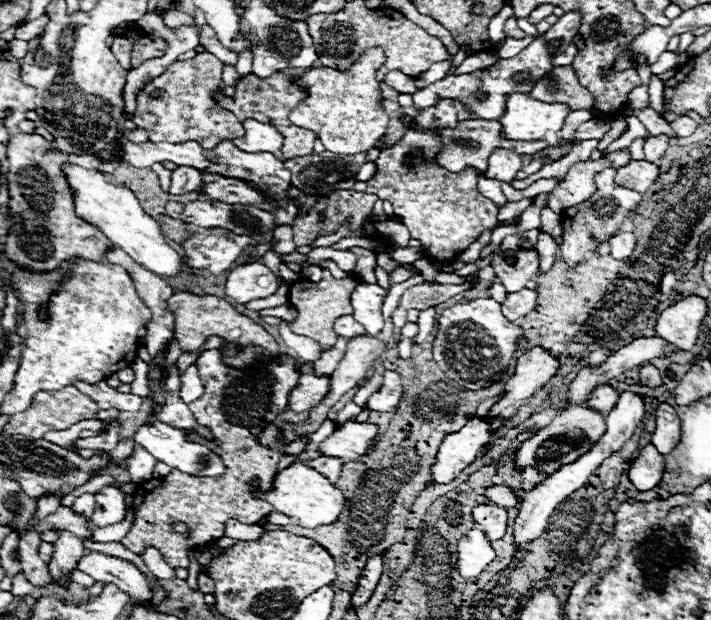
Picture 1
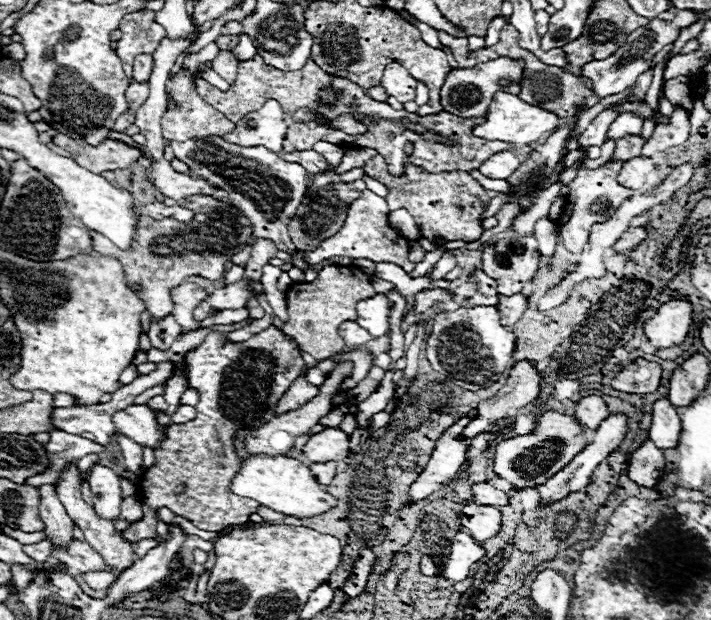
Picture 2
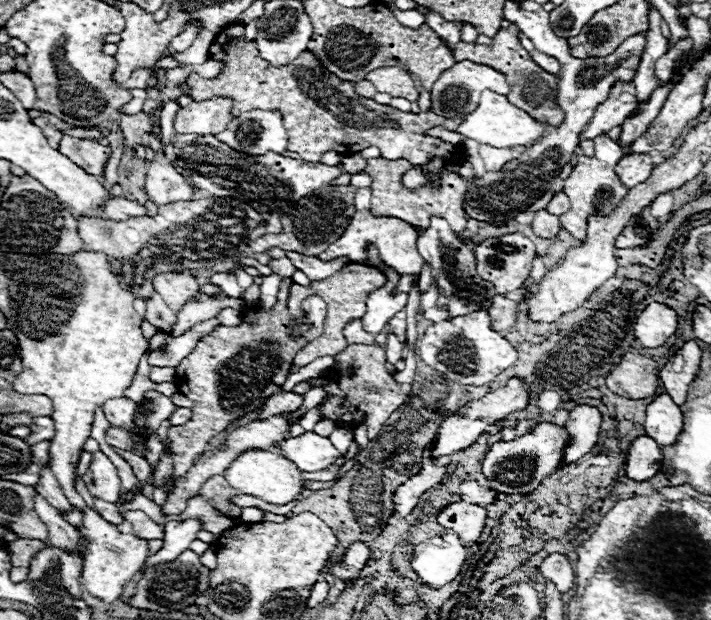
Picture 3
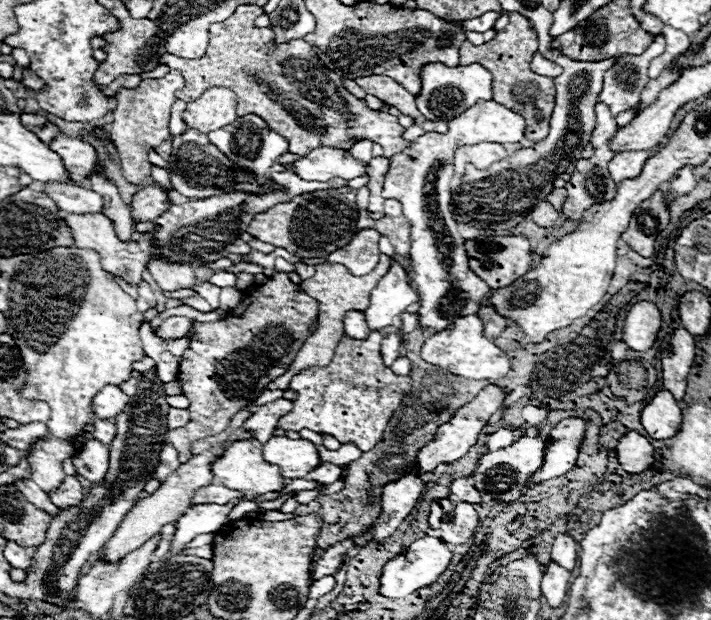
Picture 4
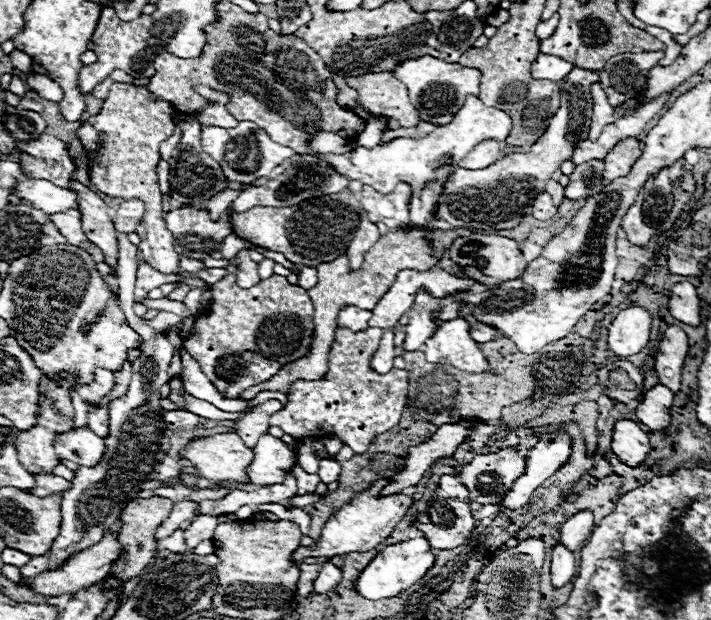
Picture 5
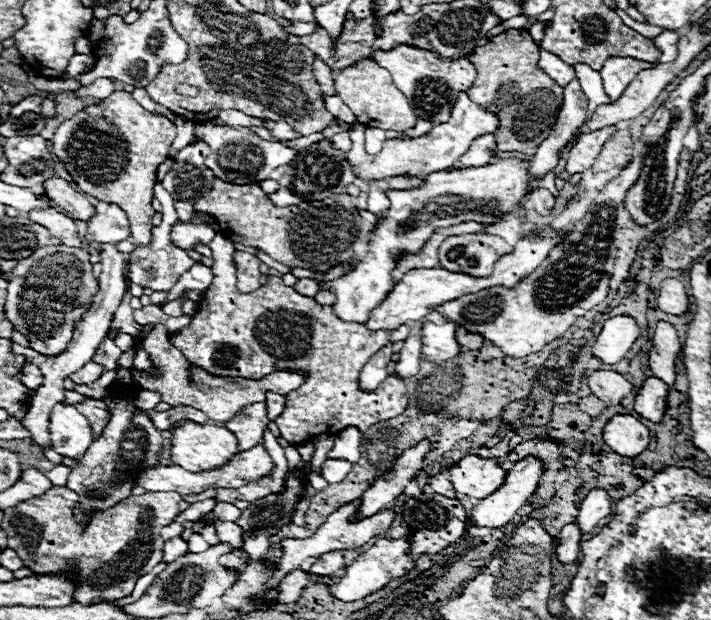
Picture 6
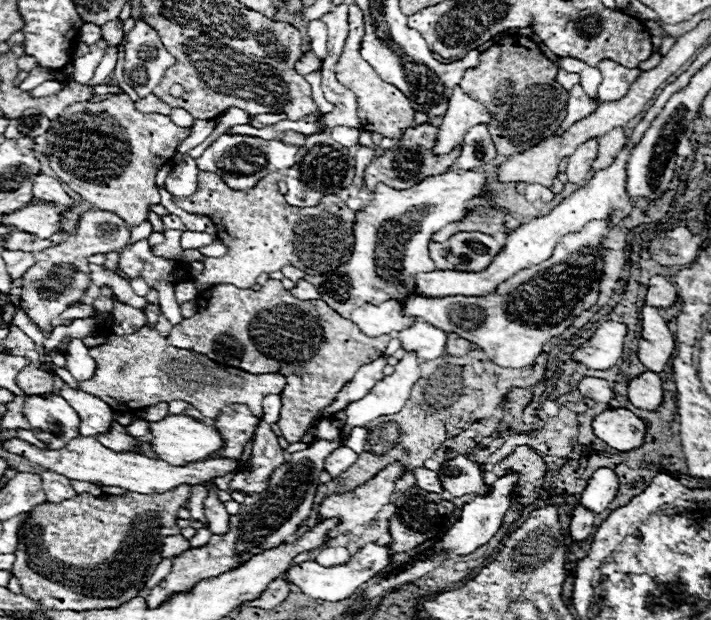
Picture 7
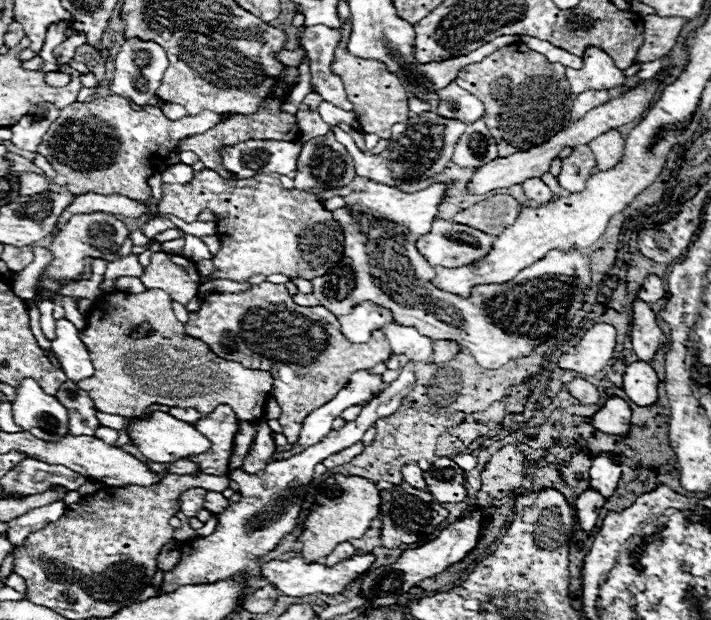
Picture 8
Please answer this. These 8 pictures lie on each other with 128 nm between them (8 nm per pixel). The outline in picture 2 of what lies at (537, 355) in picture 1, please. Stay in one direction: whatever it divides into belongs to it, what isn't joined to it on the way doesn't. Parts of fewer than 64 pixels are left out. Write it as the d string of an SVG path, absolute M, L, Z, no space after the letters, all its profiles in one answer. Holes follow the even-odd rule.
M520 360L512 366L506 386L490 400L478 404L478 416L464 428L462 436L472 438L478 432L486 432L500 418L508 418L510 412L522 408L538 398L542 374L528 362Z

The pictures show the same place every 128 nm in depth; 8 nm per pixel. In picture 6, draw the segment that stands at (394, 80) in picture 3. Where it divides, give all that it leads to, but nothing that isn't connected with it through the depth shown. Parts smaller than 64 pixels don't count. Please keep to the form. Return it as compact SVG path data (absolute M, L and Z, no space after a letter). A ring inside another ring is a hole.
M360 60L356 66L336 72L336 92L344 100L344 104L356 114L356 118L370 128L384 128L402 132L416 124L416 114L412 112L406 96L394 86L388 70L378 66L372 60Z

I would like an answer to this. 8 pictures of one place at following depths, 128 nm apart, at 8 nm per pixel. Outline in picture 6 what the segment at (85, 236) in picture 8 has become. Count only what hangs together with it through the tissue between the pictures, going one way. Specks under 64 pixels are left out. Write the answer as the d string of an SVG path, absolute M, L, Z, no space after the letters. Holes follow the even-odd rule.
M106 204L106 210L98 208L98 214L88 224L86 238L96 242L120 242L130 238L130 226L124 210L114 204ZM64 244L38 248L32 256L18 260L18 266L8 274L8 294L4 304L4 316L12 322L14 330L22 332L30 348L42 356L58 356L68 348L78 318L92 304L98 292L98 280L92 274L92 262L88 260L88 244L84 248L68 248Z

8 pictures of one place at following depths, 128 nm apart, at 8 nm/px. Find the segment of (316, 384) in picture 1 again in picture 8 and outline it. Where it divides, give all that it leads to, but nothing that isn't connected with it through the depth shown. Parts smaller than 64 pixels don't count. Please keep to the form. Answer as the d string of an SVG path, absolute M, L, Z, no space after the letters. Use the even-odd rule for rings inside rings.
M220 404L212 414L200 418L196 422L196 428L200 428L200 432L204 432L204 436L212 440L212 448L204 452L204 456L190 456L188 460L198 464L204 474L226 476L234 448L234 436L238 432L238 422L238 416L226 404Z

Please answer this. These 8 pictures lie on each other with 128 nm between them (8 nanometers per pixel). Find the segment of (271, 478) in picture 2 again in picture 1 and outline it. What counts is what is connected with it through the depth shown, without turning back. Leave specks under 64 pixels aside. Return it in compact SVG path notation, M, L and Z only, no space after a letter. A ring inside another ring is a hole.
M292 462L286 470L278 472L274 478L274 484L268 492L260 494L266 502L270 502L274 506L276 512L282 512L294 520L298 520L298 524L302 528L318 528L324 524L334 524L344 508L344 494L328 482L328 478L324 478L320 472L312 470L310 466L304 466L302 462Z

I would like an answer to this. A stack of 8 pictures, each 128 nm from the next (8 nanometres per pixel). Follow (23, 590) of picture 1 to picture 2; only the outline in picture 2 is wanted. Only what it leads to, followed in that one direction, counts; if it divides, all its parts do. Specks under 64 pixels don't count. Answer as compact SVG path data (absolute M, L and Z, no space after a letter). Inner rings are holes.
M12 566L12 580L18 590L24 590L32 582L32 570L28 570L24 566Z

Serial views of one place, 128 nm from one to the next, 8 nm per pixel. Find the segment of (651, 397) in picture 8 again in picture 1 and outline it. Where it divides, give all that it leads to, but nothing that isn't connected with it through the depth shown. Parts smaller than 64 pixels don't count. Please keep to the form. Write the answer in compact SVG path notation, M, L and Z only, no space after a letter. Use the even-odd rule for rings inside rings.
M660 404L656 410L656 430L652 432L652 444L660 454L668 454L676 448L680 442L680 418L676 416L676 410L668 404Z

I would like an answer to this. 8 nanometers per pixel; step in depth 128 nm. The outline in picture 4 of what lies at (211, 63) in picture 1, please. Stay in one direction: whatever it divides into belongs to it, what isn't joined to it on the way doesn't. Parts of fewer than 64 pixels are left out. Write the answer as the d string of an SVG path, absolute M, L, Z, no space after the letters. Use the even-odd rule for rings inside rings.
M212 87L198 100L186 106L186 110L182 112L182 120L186 128L194 128L208 134L212 130L232 124L238 118L236 104L238 104L238 98L232 90Z

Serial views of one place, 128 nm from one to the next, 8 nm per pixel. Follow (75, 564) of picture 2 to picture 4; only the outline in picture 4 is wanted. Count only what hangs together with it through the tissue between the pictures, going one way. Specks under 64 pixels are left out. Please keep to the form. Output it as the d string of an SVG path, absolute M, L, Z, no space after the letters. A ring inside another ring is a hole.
M18 480L18 482L14 482L14 486L20 488L20 492L24 492L24 496L26 496L28 502L32 502L36 508L40 508L46 514L50 514L52 518L56 518L58 508L50 502L50 496L38 484L34 484L32 480Z

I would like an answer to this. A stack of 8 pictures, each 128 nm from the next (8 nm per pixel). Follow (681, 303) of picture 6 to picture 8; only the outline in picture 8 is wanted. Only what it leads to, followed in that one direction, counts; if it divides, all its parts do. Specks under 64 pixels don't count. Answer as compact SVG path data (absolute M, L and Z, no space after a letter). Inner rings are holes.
M650 274L650 276L644 280L644 284L642 284L640 292L638 292L638 298L644 300L644 302L648 302L648 304L654 304L654 302L658 302L658 300L664 298L664 296L666 296L664 282L662 282L662 278L658 278L658 276L654 276L654 274Z

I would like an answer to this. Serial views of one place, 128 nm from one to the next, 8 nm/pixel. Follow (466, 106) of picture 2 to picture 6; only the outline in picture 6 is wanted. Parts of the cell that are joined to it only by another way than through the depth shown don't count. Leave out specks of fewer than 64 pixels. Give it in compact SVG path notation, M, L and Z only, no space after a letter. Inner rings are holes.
M398 46L390 52L374 52L374 60L392 74L394 84L404 92L416 116L430 122L446 122L460 92L468 92L476 80L476 68L466 60L440 60L428 50Z

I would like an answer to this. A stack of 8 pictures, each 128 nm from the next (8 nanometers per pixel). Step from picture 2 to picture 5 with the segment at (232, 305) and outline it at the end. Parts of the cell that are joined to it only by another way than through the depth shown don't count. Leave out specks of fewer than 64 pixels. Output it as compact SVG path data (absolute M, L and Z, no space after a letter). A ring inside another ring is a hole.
M118 232L118 284L120 284L120 300L122 310L126 314L128 324L134 328L134 332L142 336L142 358L138 358L132 364L132 384L128 392L120 398L114 398L108 402L110 412L110 434L106 438L106 454L104 460L100 460L100 466L96 468L80 468L76 472L76 478L72 480L72 488L64 492L60 508L62 508L62 524L56 540L52 542L50 550L44 556L32 558L32 564L26 564L20 572L22 578L32 580L38 574L46 570L56 570L64 562L68 562L70 556L76 552L82 552L94 544L98 544L104 534L120 522L120 514L124 512L126 504L132 502L140 490L144 490L144 484L148 480L158 478L158 468L164 460L164 456L170 450L170 438L164 428L162 414L166 412L160 402L160 386L166 384L168 378L168 366L174 356L174 346L166 340L166 328L176 326L182 322L180 316L172 312L160 311L152 320L140 320L132 310L134 294L134 280L136 280L136 246L128 240L128 234Z

